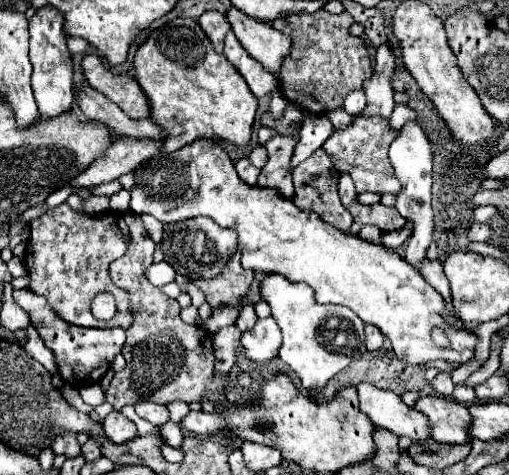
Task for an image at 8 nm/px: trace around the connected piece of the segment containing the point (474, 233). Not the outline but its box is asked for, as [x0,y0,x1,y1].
[466,223,492,241]

